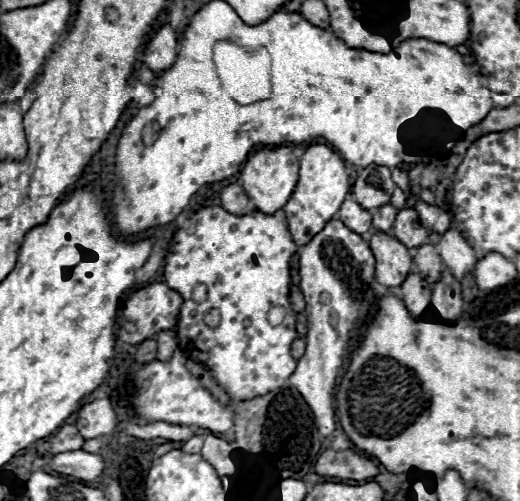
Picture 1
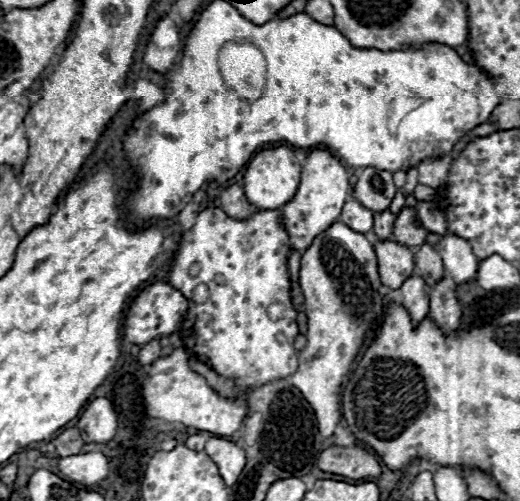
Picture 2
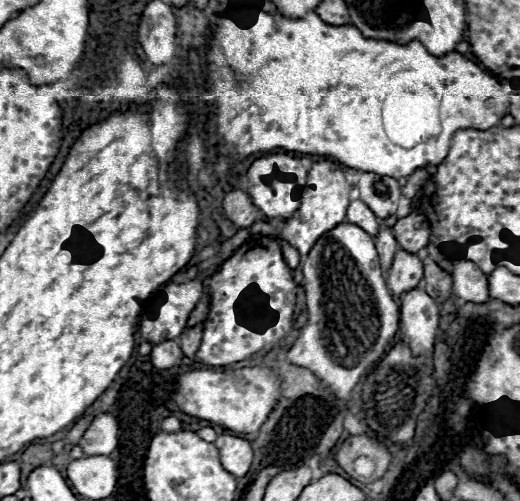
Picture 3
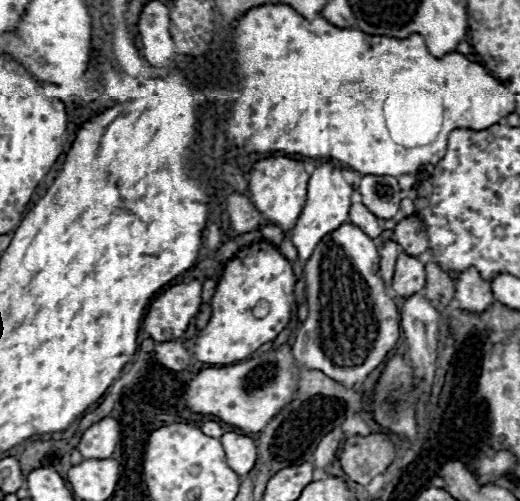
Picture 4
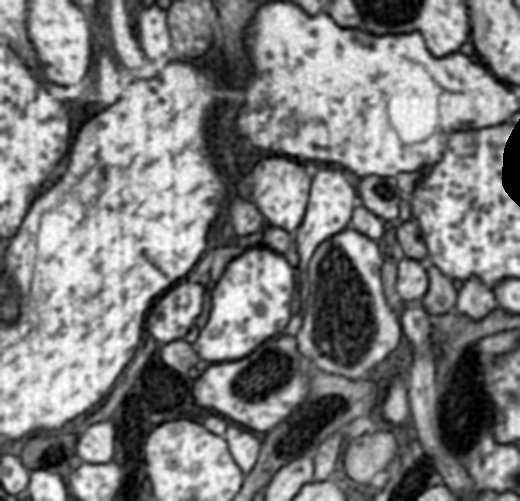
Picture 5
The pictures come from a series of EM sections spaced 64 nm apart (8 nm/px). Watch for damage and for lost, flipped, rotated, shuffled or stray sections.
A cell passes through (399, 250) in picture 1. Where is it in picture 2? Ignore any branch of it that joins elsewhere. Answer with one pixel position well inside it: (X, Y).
(396, 262)

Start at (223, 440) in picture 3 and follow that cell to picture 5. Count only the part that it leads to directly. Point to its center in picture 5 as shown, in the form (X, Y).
(244, 448)

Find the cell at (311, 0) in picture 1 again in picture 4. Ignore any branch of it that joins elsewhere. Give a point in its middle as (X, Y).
(337, 11)

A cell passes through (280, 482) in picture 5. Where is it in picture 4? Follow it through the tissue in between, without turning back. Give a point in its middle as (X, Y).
(285, 487)

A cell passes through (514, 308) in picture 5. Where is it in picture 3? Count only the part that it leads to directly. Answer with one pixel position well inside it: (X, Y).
(503, 285)

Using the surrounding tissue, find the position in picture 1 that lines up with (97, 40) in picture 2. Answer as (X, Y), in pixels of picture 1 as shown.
(97, 40)

